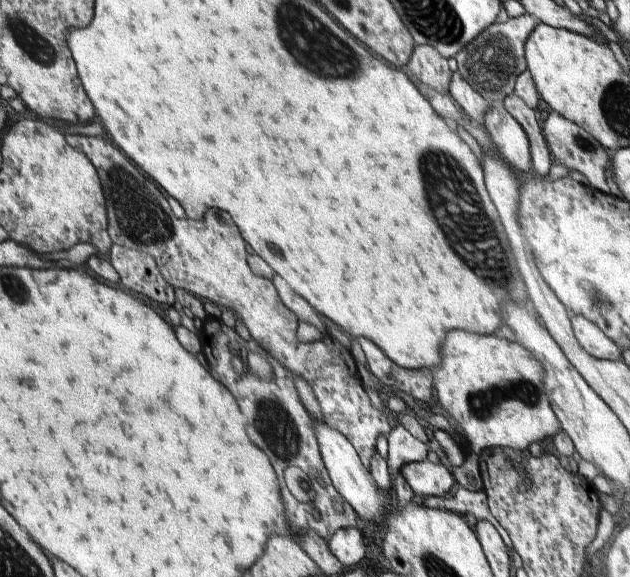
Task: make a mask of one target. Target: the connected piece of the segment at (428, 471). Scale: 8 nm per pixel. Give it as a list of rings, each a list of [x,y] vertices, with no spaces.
[[[428,460],[404,465],[401,473],[414,495],[424,498],[443,497],[452,489],[455,481],[451,469]]]

